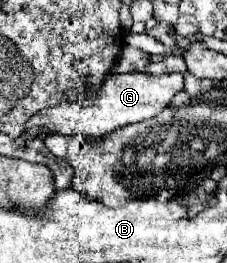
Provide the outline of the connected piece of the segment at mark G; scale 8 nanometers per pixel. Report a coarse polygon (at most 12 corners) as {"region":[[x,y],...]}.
{"region":[[112,74],[96,96],[36,112],[26,128],[104,136],[142,122],[182,74]]}

